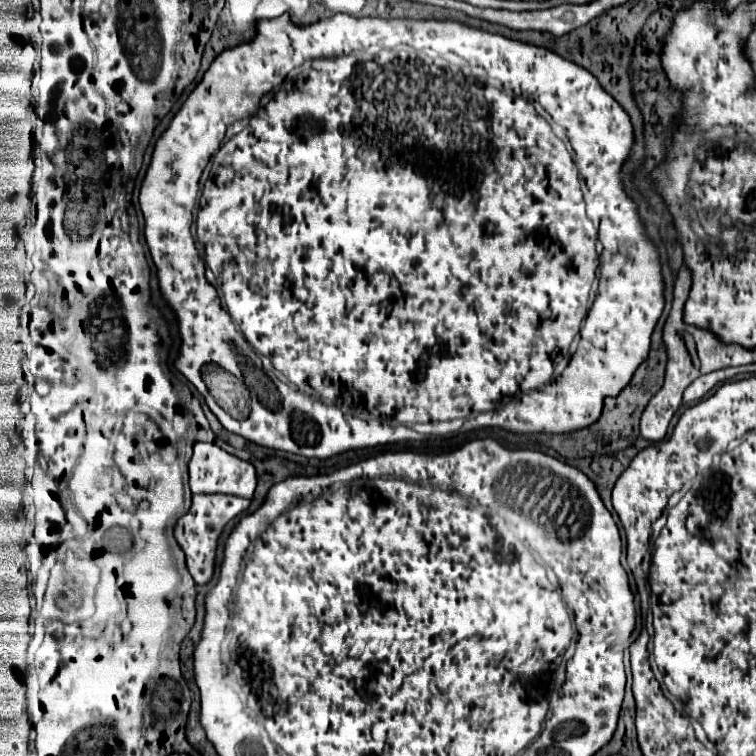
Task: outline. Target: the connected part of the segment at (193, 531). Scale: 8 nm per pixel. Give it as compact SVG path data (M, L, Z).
M193 495L193 503L187 515L183 515L177 523L175 523L175 539L179 543L179 547L185 553L187 559L187 569L191 573L191 577L195 579L195 583L209 583L215 571L215 549L217 549L217 539L223 531L223 527L237 517L239 513L243 513L249 507L249 499L241 499L241 497L233 497L233 495Z

